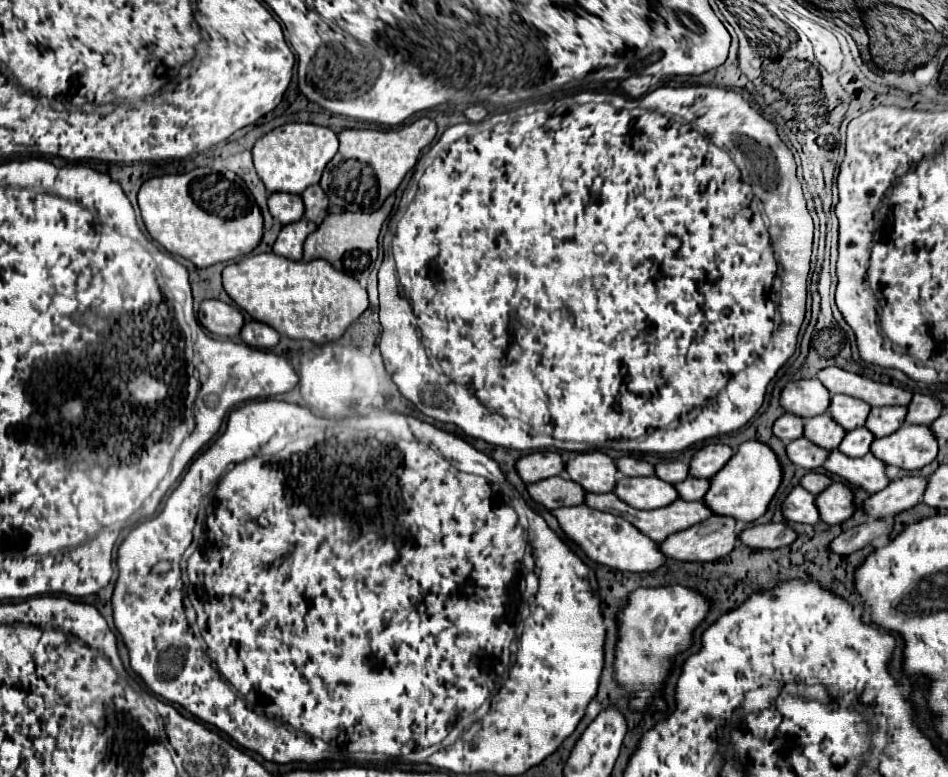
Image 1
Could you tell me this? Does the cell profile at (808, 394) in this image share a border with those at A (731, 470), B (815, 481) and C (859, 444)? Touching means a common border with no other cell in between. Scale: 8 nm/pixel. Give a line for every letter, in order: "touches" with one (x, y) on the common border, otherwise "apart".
A: apart
B: apart
C: apart

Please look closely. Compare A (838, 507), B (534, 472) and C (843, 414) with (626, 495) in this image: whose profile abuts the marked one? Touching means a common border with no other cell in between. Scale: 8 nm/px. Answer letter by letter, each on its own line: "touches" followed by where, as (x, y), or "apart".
A: apart
B: apart
C: apart

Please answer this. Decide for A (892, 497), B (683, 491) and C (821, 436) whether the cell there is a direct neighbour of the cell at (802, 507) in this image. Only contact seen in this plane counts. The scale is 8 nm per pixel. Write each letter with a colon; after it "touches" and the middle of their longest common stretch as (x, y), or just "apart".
A: apart
B: apart
C: apart

